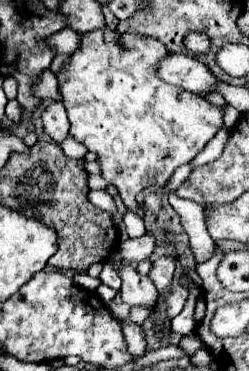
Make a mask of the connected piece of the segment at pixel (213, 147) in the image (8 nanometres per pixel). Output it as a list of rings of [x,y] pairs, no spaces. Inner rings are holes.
[[[226,128],[218,130],[218,134],[216,134],[216,136],[206,144],[206,148],[204,148],[196,158],[194,158],[194,168],[206,166],[206,164],[210,164],[210,162],[218,160],[218,158],[220,158],[220,154],[222,154],[222,150],[224,150],[224,146],[226,146],[228,136],[230,136],[230,132],[228,132]]]

